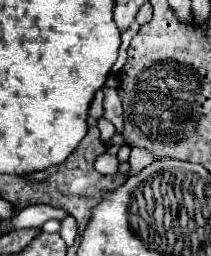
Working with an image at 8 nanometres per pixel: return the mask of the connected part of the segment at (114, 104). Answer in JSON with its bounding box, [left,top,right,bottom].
[103,87,124,133]

